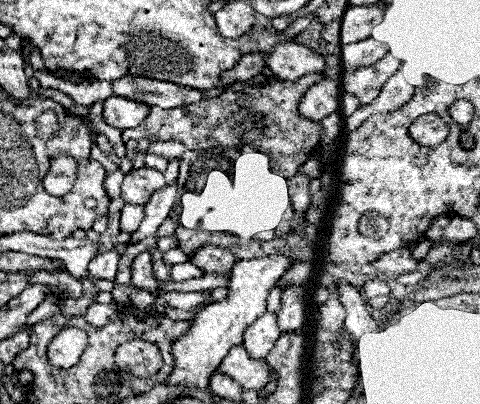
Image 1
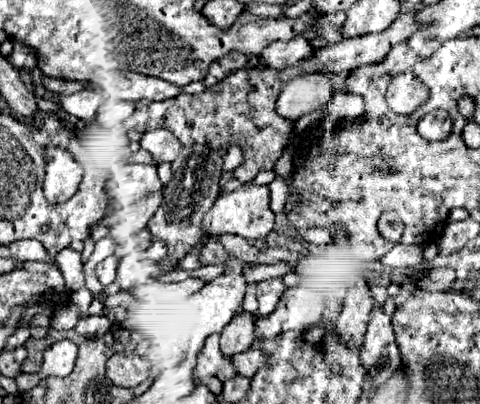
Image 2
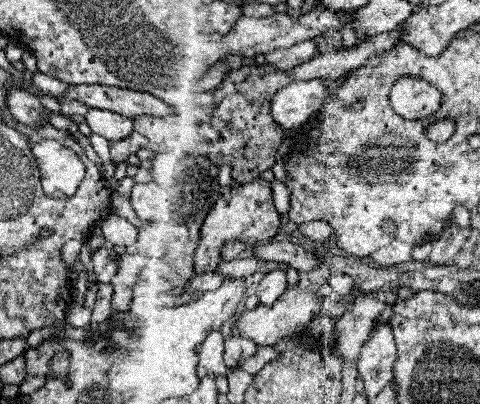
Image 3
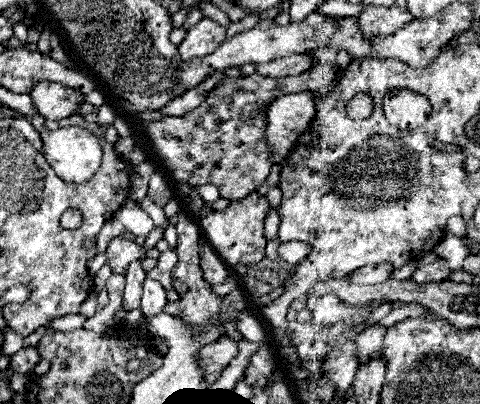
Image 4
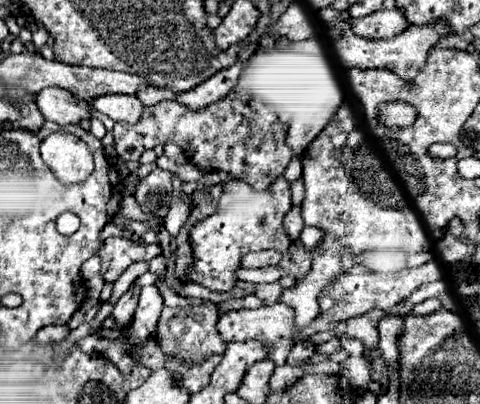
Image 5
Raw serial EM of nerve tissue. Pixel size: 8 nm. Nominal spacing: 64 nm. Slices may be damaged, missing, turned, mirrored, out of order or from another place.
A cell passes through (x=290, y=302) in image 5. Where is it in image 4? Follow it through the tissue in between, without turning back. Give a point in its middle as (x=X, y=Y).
(x=365, y=192)

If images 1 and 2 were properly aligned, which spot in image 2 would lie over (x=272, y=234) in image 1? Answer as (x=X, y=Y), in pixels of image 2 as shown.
(x=252, y=225)

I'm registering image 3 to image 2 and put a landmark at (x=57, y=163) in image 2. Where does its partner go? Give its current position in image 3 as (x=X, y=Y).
(x=55, y=163)

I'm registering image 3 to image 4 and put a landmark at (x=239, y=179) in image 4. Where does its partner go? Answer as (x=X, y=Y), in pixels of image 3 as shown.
(x=247, y=164)

